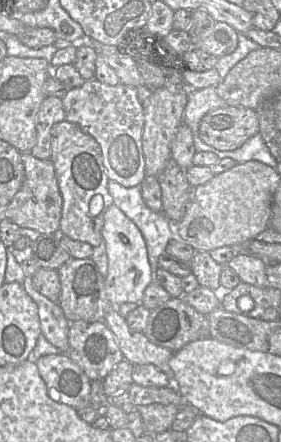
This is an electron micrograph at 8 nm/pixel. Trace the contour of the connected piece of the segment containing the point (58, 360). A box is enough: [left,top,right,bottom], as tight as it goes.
[36,354,92,409]

